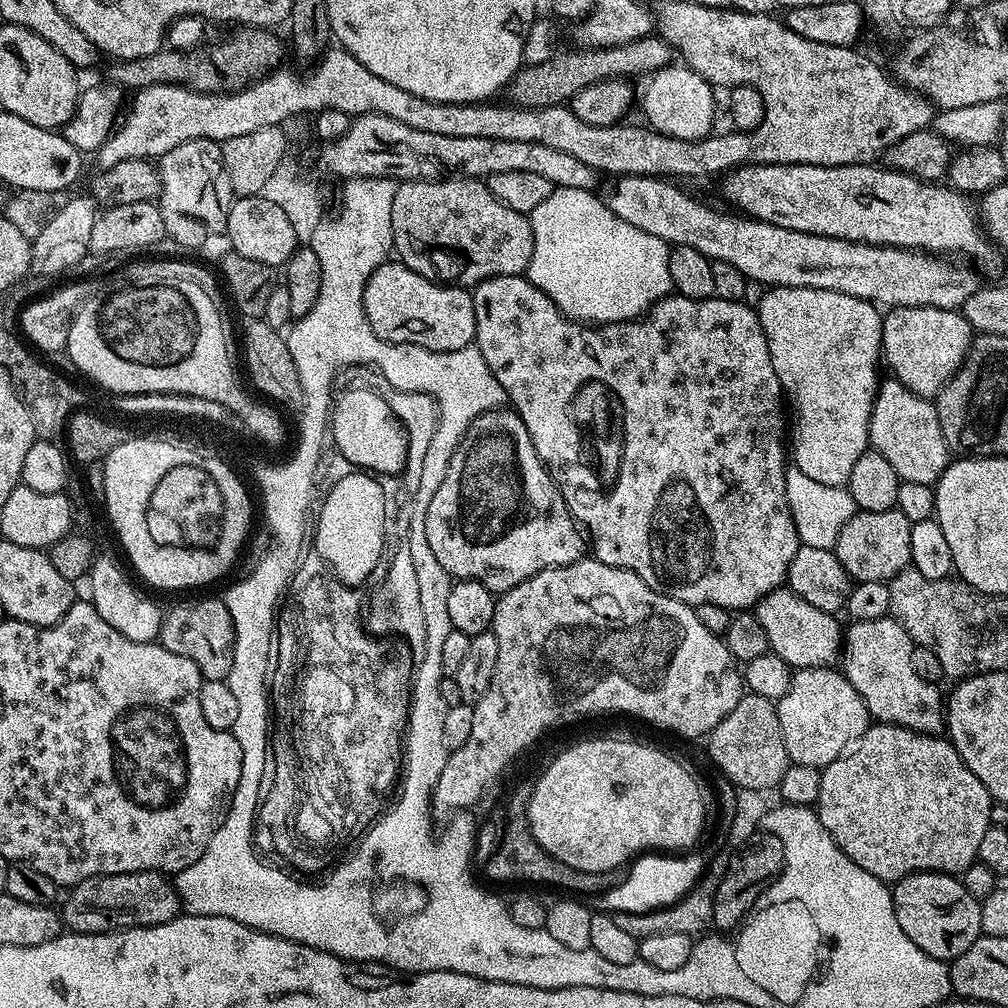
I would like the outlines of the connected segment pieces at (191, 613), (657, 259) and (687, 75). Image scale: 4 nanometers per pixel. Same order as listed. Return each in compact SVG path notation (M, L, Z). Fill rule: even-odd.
M223 599L188 600L185 604L176 604L164 613L158 642L170 654L182 654L198 666L204 680L227 680L234 666L234 642L236 631L230 618L230 610Z
M553 187L550 198L546 198L539 206L534 206L530 213L532 233L534 234L534 254L528 263L527 278L534 286L538 286L543 292L547 292L549 298L555 302L560 311L571 320L587 322L593 326L598 324L617 324L623 320L634 320L644 315L657 300L664 299L673 291L672 279L670 278L670 262L668 250L670 245L662 238L654 238L654 234L646 234L646 230L638 230L638 226L630 226L630 222L624 222L610 210L603 199L596 197L597 193L592 190L574 190L573 188Z
M669 66L661 72L651 73L647 81L648 89L644 92L644 112L648 115L647 123L655 131L664 136L672 136L676 140L702 140L713 131L712 123L716 120L716 96L713 85L708 83L702 74L698 74L693 68L687 66Z

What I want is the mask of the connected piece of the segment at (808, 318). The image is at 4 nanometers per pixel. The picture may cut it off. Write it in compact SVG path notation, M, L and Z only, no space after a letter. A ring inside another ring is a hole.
M772 286L765 291L758 305L760 325L766 334L766 342L770 346L770 358L774 362L774 374L778 374L780 391L786 397L787 407L790 409L790 456L794 459L794 466L806 474L806 478L814 478L814 482L822 482L822 486L834 486L835 488L847 485L850 478L850 470L862 458L864 452L869 451L870 441L868 438L868 427L870 426L870 414L872 404L876 400L876 389L880 387L882 373L882 326L884 316L881 309L873 301L854 298L850 294L842 294L834 290L822 290L821 288L781 288Z

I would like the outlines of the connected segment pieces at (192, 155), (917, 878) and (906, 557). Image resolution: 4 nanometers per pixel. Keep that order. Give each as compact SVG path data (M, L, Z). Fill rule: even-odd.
M191 140L174 146L159 157L160 169L160 213L164 231L180 244L196 248L211 236L225 231L228 212L232 209L234 193L230 186L230 174L226 174L220 144L215 140Z
M915 872L895 881L891 889L898 926L902 926L902 934L906 934L906 938L910 938L918 950L926 950L926 954L934 958L951 962L966 954L966 950L970 950L970 946L974 946L974 942L982 935L981 901L976 900L970 890L966 890L963 879L947 872Z
M894 507L881 512L861 512L842 526L836 539L835 554L838 562L856 582L885 582L894 579L904 568L911 565L910 530L913 524Z

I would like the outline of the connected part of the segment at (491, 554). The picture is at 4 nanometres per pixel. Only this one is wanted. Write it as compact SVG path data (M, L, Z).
M508 406L501 407L494 412L481 412L473 420L472 425L468 427L468 433L462 438L458 450L454 450L454 458L450 458L446 478L442 481L442 486L438 486L438 494L434 494L434 498L430 498L430 506L426 510L426 542L430 546L430 550L434 550L434 558L438 558L438 562L442 562L442 570L449 572L456 580L482 582L482 586L486 586L493 594L509 592L514 586L526 582L526 578L530 578L547 568L566 566L581 559L585 555L585 537L582 532L582 537L580 537L579 531L581 532L581 529L578 527L575 517L572 516L571 510L568 509L567 502L563 500L559 486L553 479L553 473L549 471L539 454L535 452L534 442L531 441L522 418Z

